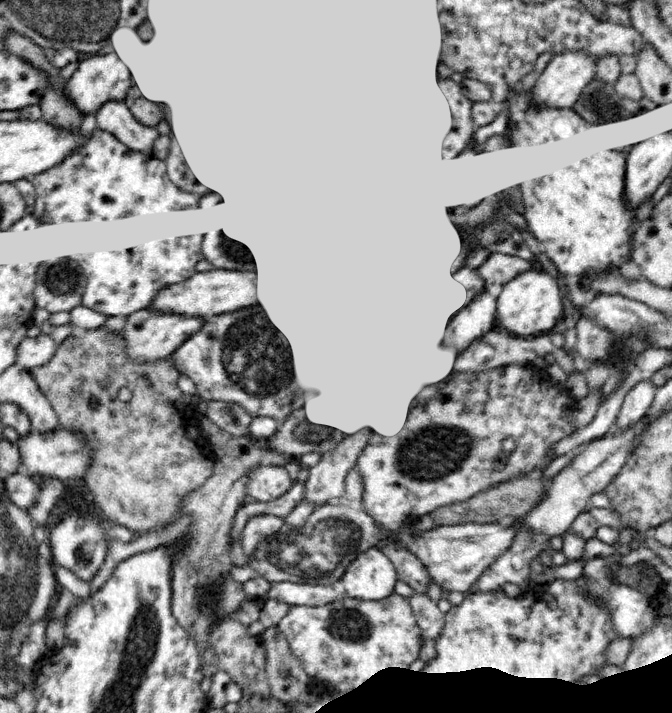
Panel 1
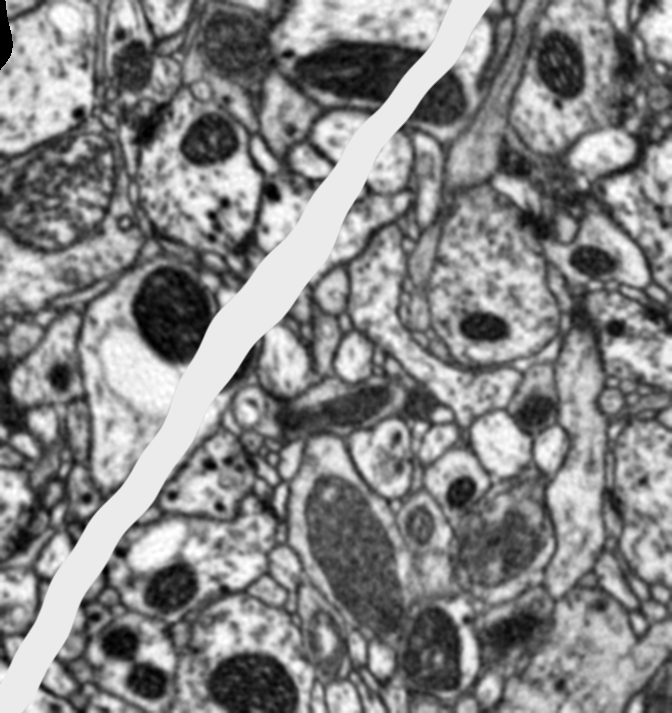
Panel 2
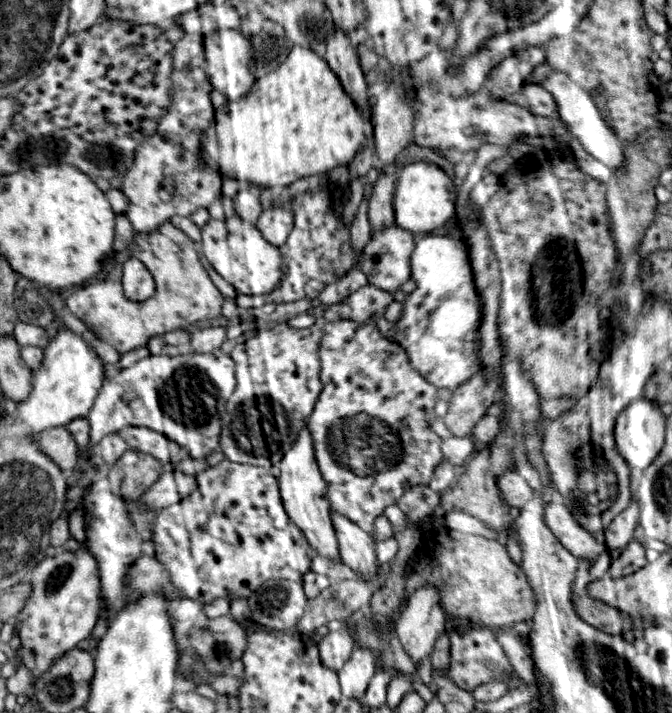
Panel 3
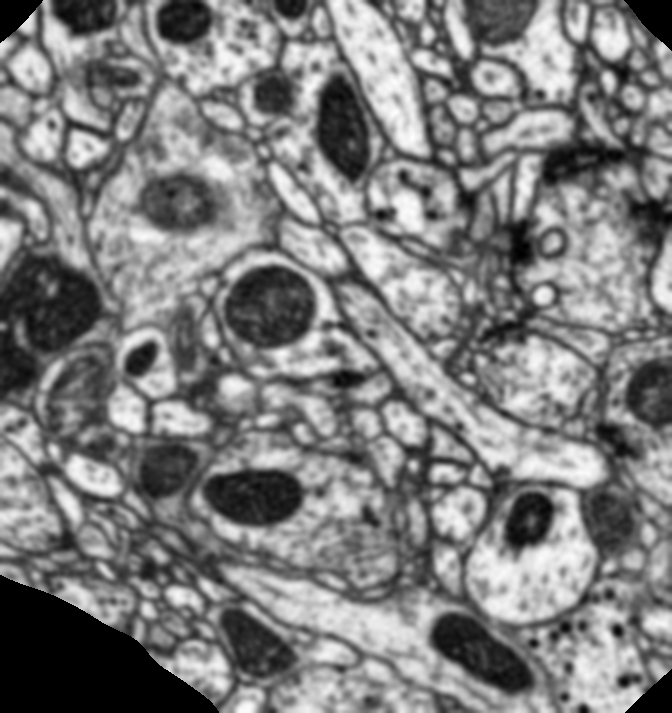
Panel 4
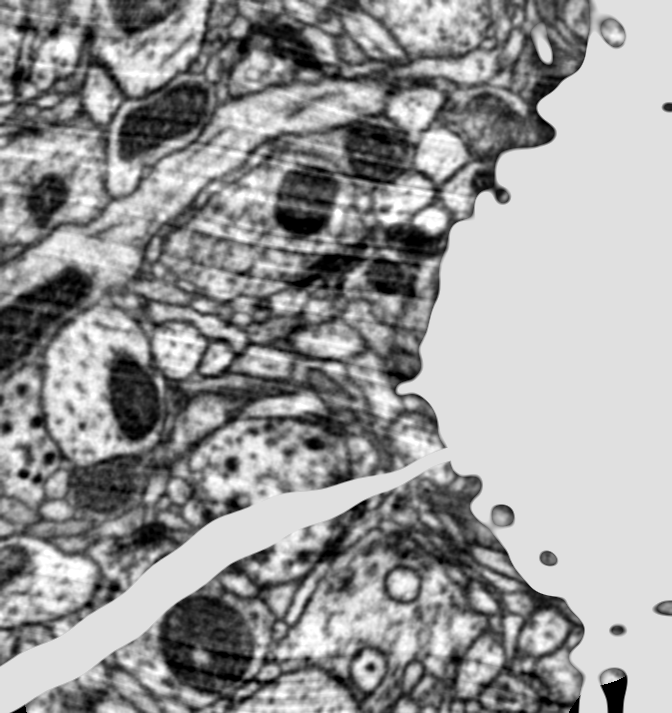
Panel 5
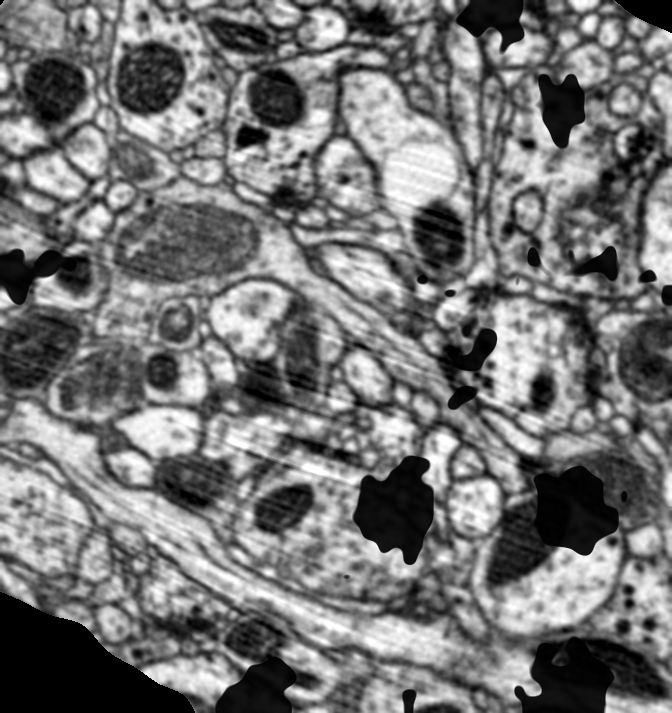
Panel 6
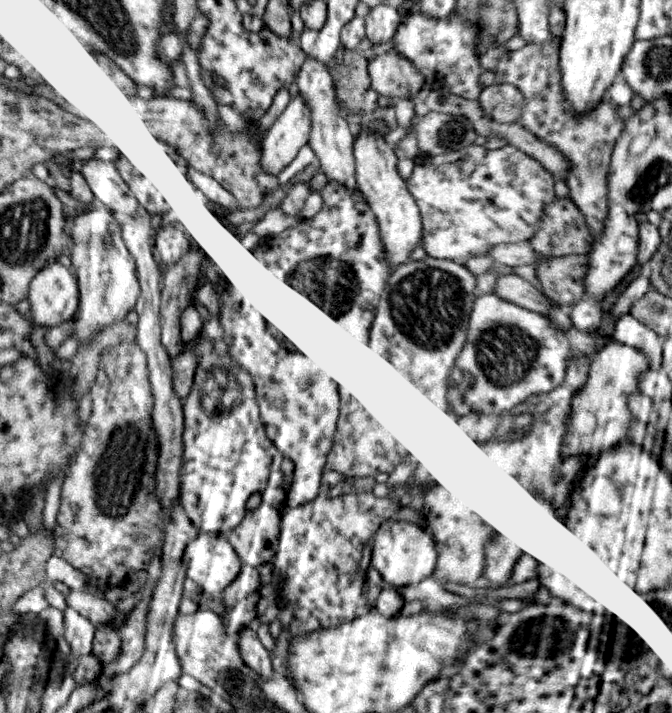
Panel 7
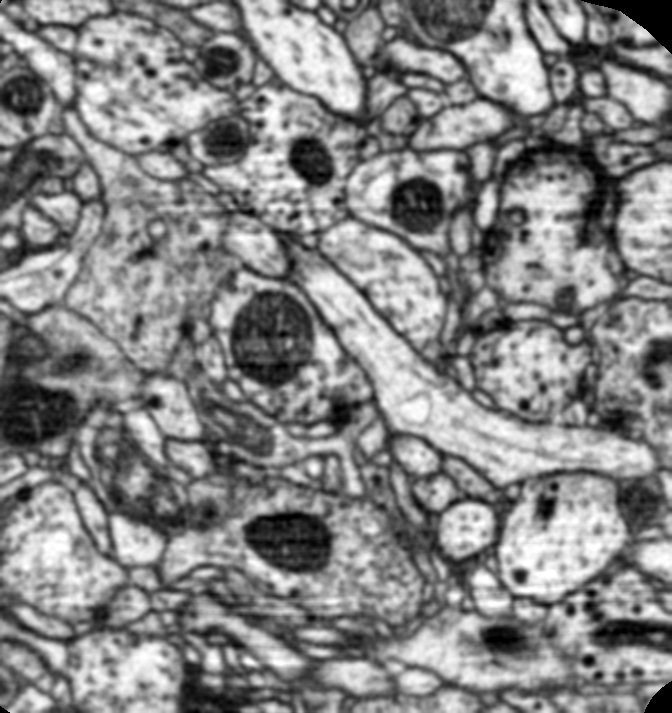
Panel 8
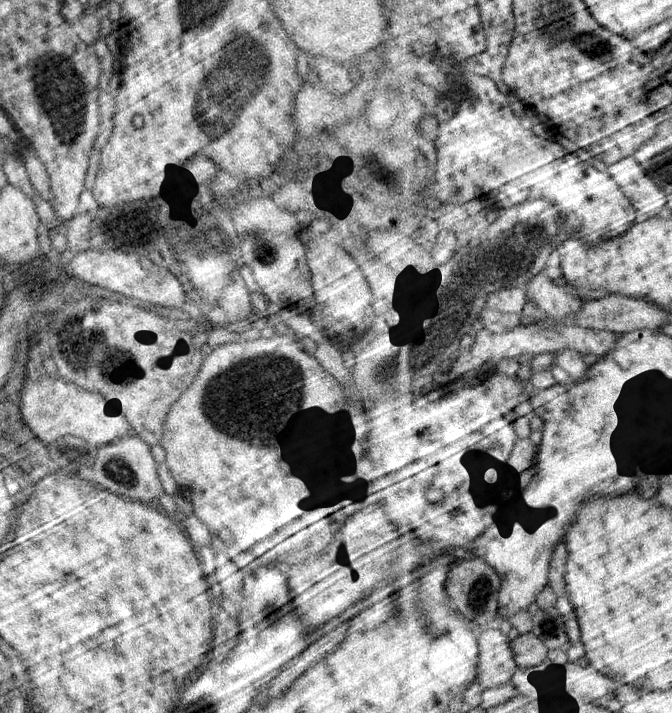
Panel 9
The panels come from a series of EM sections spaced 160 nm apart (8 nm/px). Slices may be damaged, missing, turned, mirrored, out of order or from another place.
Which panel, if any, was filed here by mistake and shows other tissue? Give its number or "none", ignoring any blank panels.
9

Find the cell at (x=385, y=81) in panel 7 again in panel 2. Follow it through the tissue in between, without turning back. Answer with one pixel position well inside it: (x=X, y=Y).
(x=285, y=567)

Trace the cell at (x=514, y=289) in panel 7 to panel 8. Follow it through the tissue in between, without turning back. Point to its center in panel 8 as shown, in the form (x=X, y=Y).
(x=457, y=127)

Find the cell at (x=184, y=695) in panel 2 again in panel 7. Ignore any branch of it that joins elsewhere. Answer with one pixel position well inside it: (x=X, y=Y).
(x=443, y=50)

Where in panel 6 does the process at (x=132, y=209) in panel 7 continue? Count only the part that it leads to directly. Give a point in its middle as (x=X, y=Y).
(x=157, y=431)

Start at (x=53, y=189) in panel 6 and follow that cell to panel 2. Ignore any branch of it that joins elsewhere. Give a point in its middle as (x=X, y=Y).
(x=376, y=712)

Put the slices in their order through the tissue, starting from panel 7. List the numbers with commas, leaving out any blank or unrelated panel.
7, 3, 1, 8, 4, 5, 6, 2

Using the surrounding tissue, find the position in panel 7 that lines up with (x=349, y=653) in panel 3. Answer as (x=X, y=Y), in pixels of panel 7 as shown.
(x=376, y=85)

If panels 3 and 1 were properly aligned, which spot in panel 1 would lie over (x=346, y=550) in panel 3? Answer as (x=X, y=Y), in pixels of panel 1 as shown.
(x=132, y=349)

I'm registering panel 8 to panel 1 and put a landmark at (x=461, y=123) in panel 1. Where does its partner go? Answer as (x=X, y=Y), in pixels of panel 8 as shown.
(x=546, y=397)

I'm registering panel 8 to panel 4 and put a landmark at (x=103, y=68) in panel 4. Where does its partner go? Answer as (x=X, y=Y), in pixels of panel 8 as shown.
(x=52, y=156)

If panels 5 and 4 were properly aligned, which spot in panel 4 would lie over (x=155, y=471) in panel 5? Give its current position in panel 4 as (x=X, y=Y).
(x=571, y=470)

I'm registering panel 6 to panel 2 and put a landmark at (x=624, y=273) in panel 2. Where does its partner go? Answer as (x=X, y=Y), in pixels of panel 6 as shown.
(x=236, y=638)

